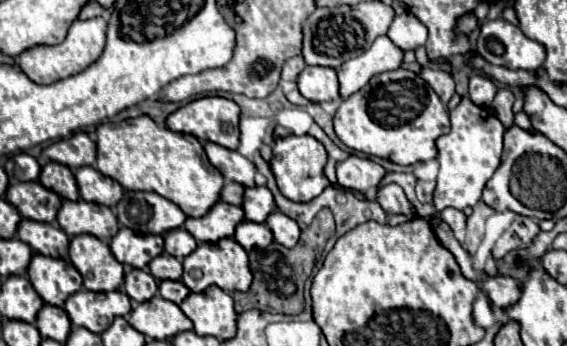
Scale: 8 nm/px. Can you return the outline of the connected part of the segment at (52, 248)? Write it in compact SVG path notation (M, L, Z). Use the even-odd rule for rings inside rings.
M21 219L17 227L17 237L27 243L35 253L69 261L69 237L51 223Z

